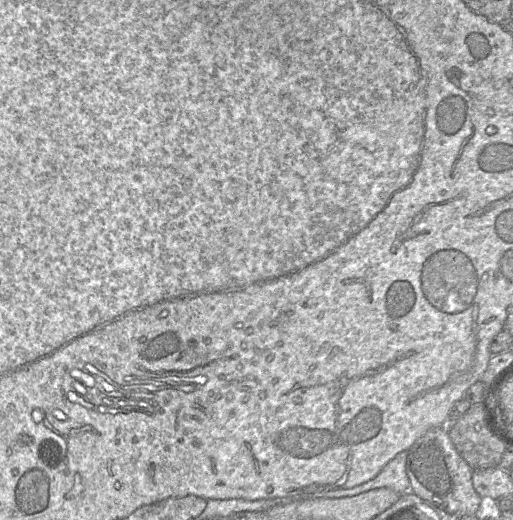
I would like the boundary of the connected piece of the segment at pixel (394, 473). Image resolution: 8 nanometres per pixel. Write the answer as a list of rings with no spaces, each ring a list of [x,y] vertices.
[[[407,451],[398,453],[373,479],[350,489],[336,489],[312,494],[308,498],[342,498],[355,496],[368,490],[386,487],[399,494],[411,491],[406,472]]]

